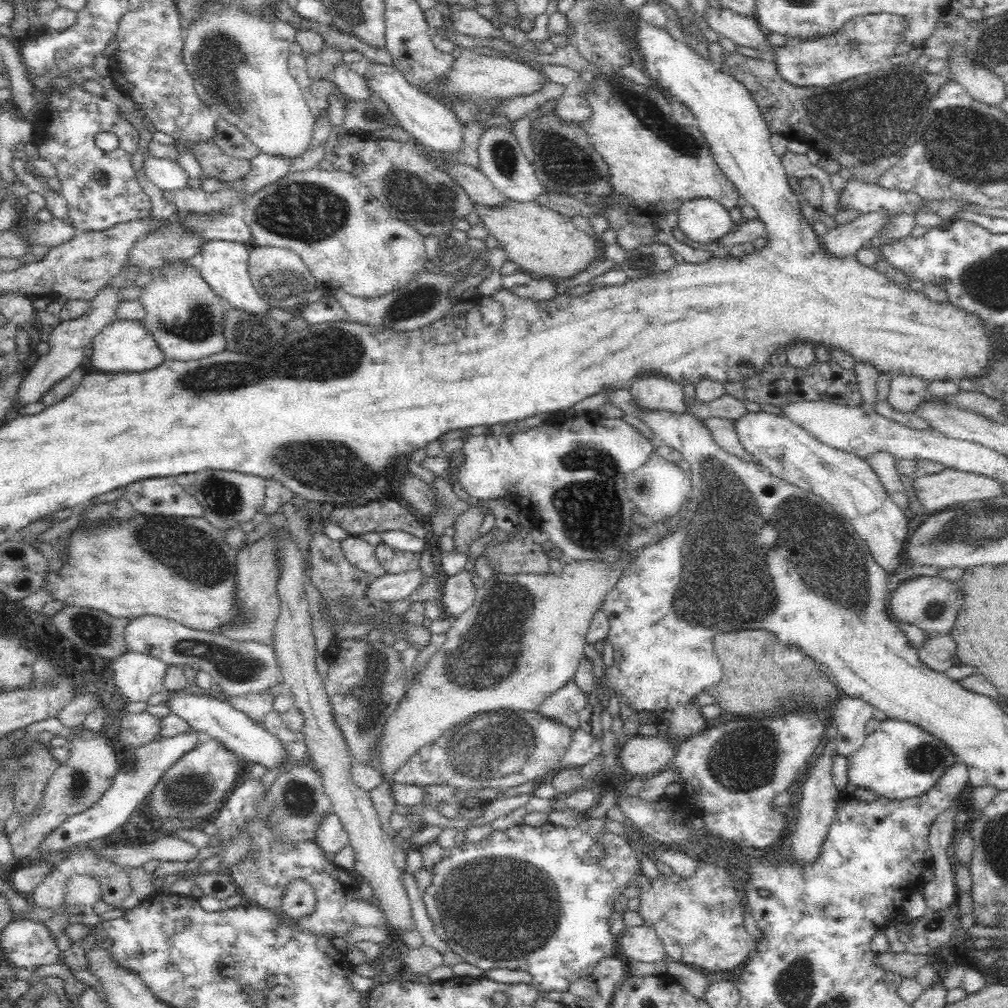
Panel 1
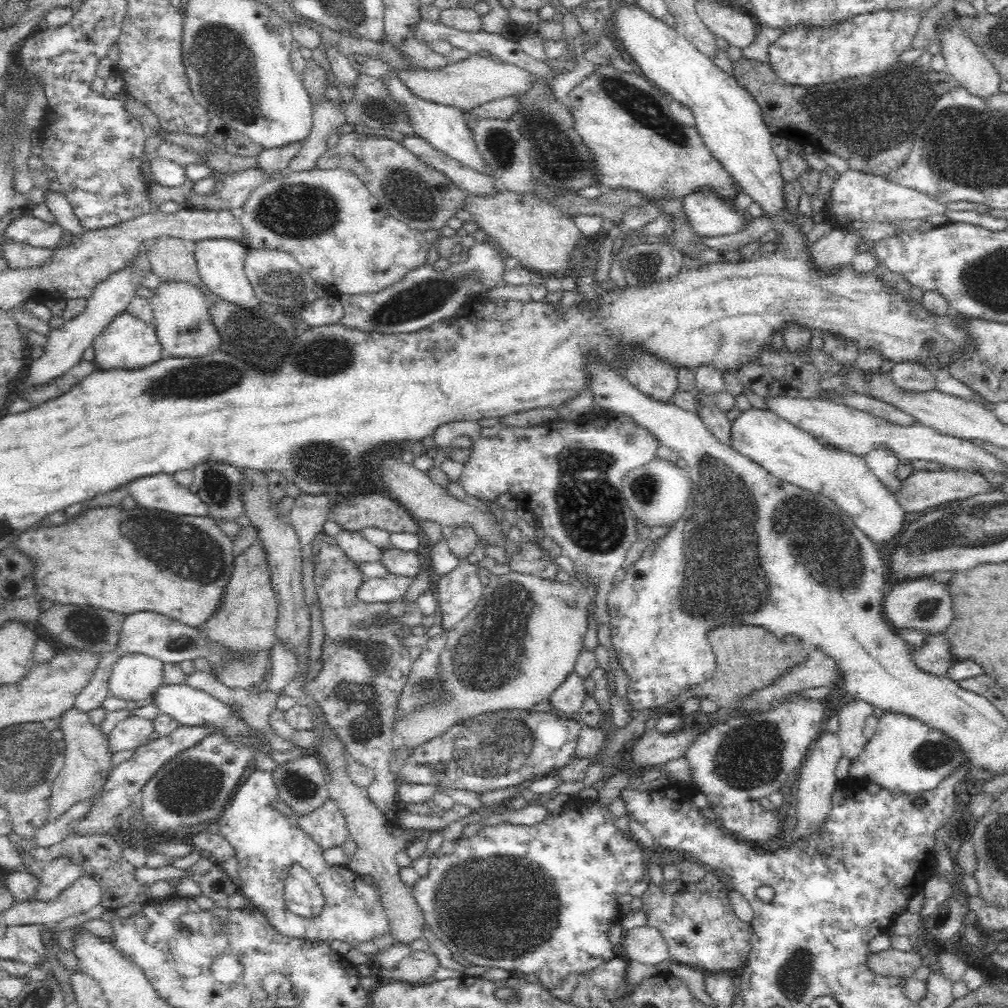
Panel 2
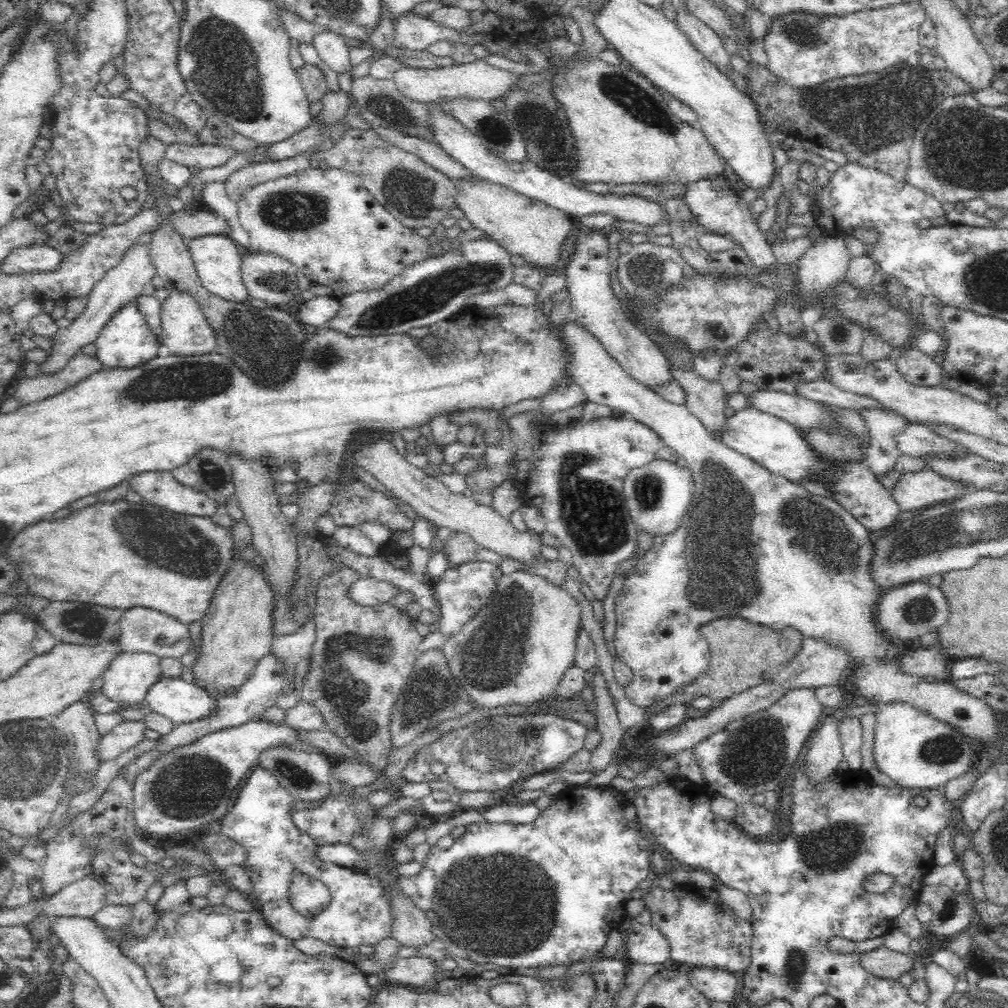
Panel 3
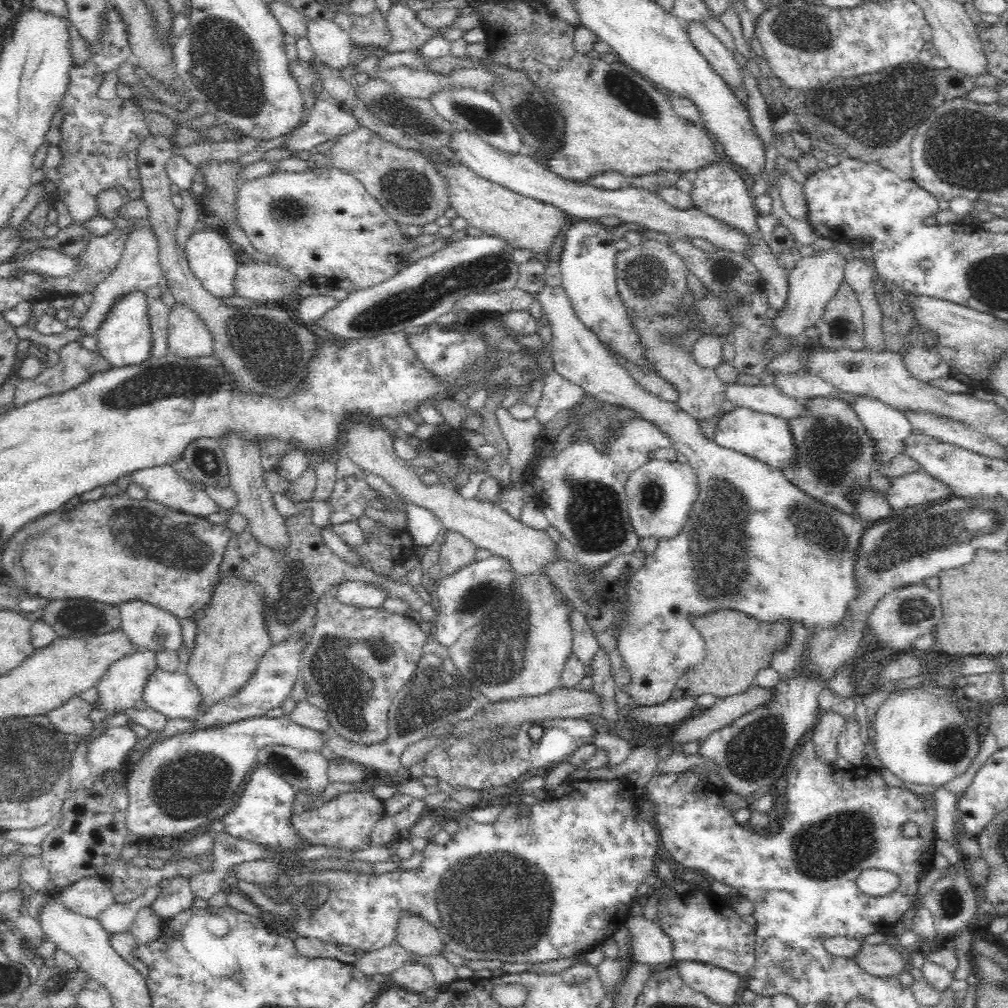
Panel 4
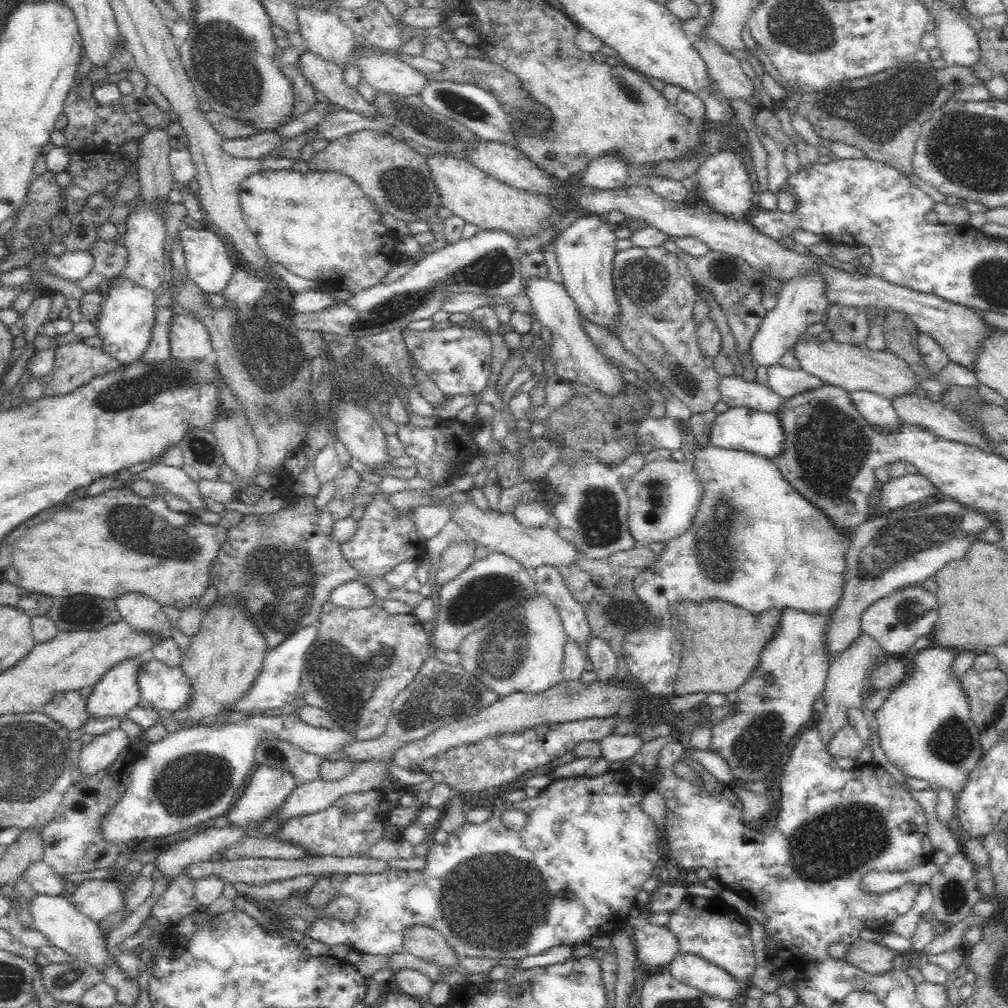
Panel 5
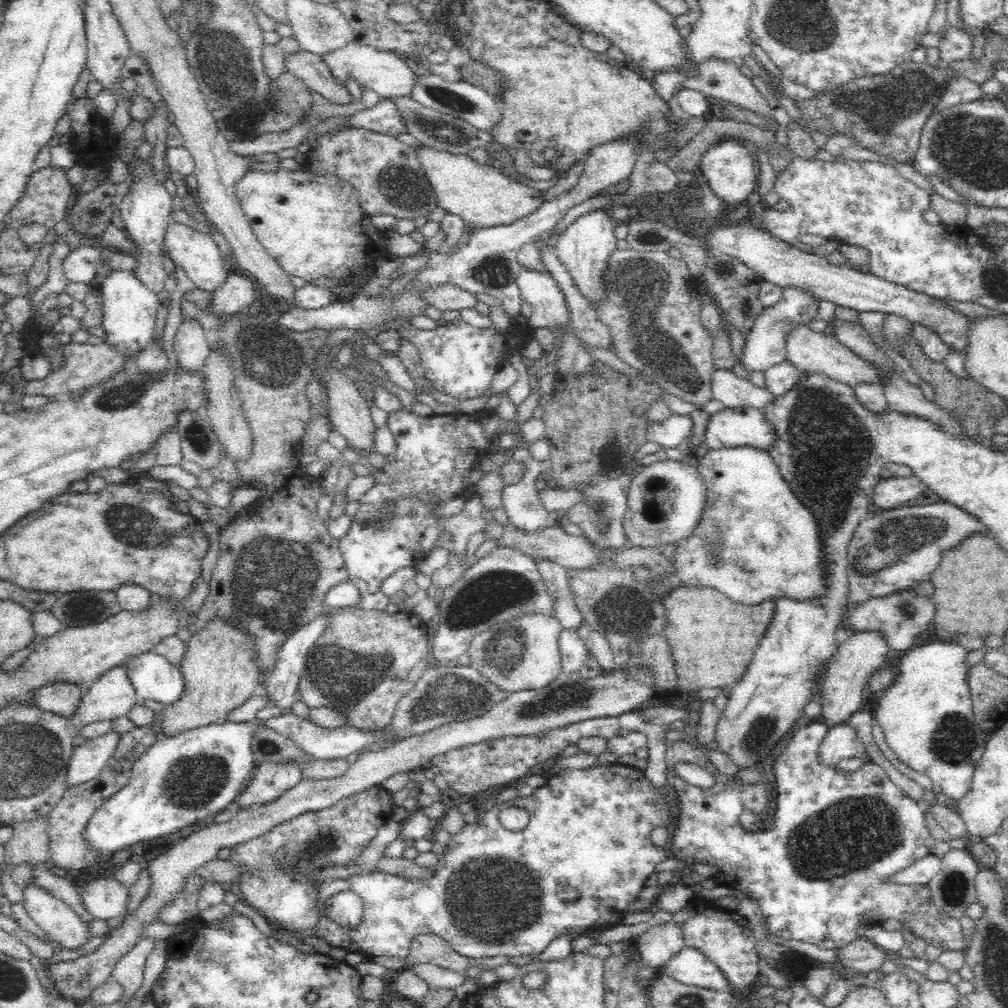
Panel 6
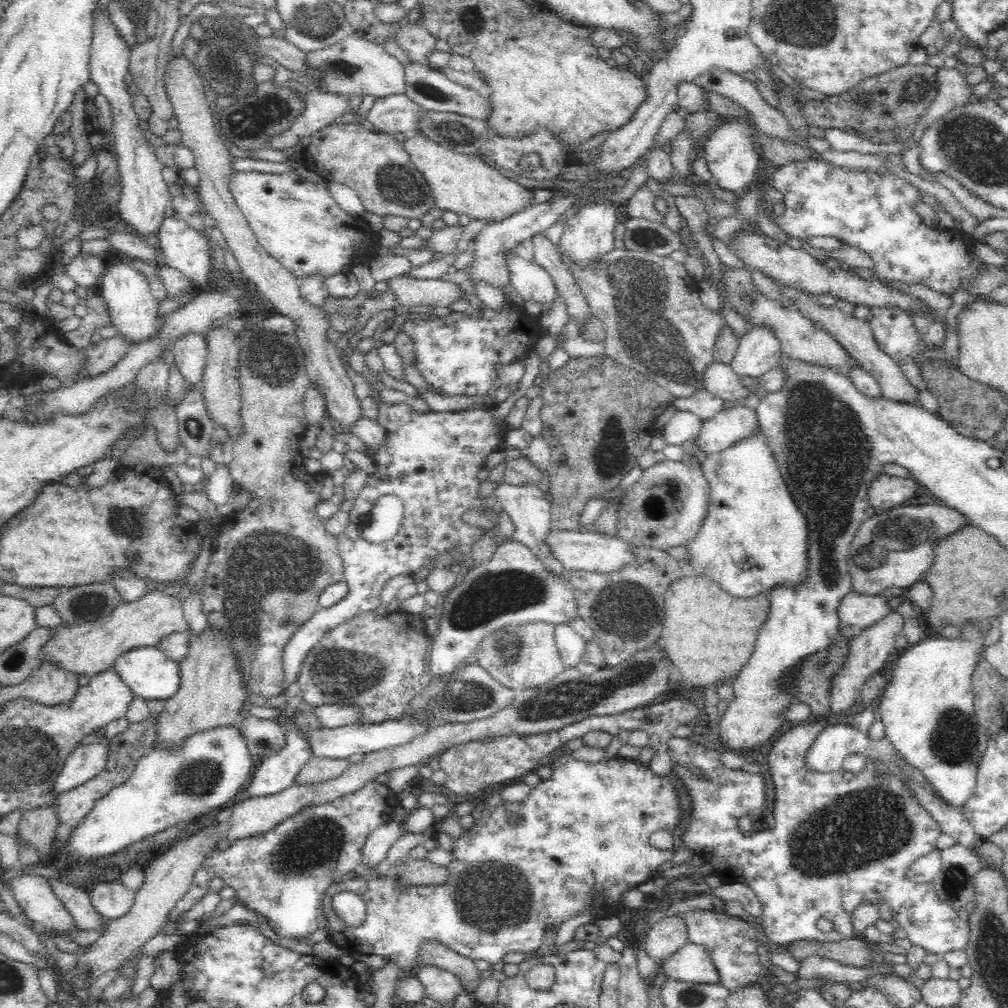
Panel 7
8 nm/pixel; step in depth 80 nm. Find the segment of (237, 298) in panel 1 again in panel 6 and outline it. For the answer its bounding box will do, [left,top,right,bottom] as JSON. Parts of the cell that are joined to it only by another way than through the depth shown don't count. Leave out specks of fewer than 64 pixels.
[164,221,235,294]

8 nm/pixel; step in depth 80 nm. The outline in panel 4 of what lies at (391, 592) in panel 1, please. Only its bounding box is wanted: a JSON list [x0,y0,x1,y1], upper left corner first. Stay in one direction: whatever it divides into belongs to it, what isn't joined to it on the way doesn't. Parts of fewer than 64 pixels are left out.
[336,579,388,608]

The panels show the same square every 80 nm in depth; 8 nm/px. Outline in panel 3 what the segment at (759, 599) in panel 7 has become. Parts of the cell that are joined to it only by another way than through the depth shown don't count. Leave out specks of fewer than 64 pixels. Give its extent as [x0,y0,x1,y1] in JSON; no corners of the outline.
[645,618,805,720]

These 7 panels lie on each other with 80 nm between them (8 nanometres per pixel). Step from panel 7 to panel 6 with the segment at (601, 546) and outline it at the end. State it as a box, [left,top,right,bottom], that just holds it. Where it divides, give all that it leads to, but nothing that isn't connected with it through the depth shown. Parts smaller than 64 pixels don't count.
[481,519,609,569]

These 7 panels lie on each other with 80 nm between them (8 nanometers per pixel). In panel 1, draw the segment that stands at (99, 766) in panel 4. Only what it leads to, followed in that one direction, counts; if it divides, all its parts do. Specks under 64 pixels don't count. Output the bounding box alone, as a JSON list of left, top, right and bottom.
[120,711,162,748]

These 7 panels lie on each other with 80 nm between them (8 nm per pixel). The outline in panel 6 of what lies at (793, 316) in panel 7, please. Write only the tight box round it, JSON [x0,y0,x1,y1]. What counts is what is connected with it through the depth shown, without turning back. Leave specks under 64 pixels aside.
[786,325,904,389]

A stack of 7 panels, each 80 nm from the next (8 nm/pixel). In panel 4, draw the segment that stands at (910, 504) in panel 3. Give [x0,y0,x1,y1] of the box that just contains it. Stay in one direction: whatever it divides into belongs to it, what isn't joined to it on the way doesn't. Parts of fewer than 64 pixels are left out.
[886,470,955,511]

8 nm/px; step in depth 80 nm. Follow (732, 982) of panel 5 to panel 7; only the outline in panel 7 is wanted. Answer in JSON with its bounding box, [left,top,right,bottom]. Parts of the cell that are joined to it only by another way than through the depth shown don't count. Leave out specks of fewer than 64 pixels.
[662,943,722,984]

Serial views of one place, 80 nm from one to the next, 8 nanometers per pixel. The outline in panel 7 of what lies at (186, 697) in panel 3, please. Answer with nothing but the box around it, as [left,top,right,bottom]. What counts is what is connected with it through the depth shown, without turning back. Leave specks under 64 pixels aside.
[112,646,180,700]

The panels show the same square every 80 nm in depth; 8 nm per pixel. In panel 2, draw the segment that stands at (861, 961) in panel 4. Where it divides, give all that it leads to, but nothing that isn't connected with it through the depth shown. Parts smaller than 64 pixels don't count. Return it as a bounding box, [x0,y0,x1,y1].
[866,949,924,979]

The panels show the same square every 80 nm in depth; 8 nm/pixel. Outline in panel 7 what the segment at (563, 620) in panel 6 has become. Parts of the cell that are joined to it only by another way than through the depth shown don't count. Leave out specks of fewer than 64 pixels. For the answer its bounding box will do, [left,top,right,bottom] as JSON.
[493,482,569,580]

